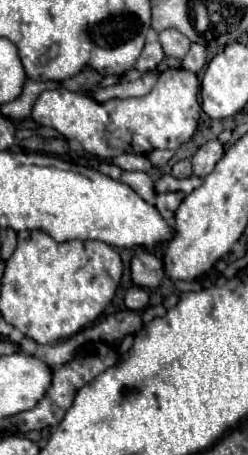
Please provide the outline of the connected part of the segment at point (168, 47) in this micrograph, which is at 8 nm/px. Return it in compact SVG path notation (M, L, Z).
M172 28L158 32L158 42L160 42L164 54L174 56L174 58L184 58L184 54L190 48L190 40L182 32L172 30Z

